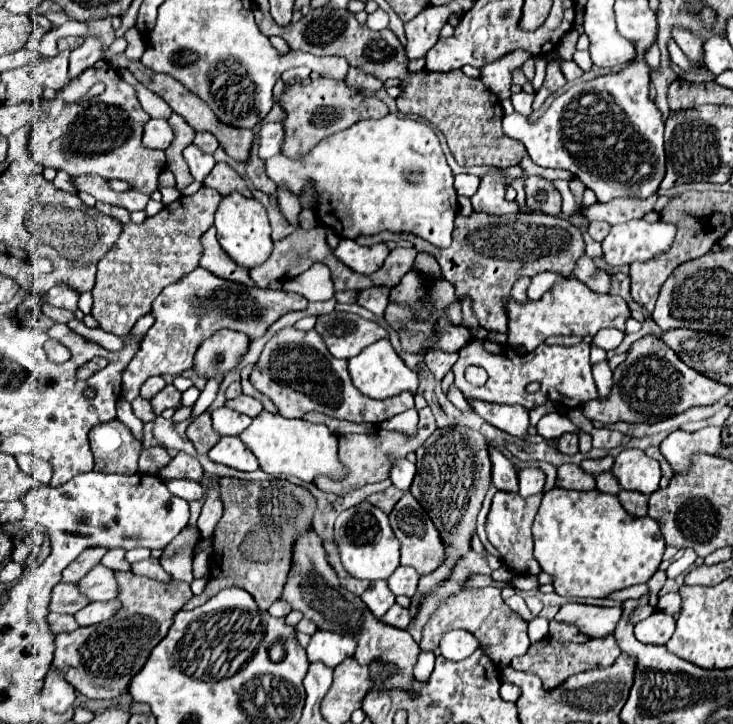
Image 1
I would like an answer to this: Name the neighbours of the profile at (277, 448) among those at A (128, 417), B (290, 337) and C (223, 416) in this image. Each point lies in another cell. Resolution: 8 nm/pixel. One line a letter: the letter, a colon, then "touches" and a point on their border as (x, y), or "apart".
A: apart
B: touches (289, 417)
C: touches (247, 427)

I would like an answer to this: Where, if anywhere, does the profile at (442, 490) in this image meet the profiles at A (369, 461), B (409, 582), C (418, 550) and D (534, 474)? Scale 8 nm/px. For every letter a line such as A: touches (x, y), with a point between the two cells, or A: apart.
A: touches (427, 439)
B: touches (417, 587)
C: touches (435, 528)
D: apart

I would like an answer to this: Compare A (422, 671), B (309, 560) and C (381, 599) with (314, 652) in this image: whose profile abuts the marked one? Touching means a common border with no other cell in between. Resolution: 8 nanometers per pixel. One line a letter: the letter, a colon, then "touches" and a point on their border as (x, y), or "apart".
A: apart
B: touches (343, 634)
C: apart

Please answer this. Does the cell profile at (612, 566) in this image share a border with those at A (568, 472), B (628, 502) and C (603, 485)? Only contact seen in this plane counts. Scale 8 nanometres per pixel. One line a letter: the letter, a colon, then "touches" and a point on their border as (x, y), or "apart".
A: touches (575, 489)
B: touches (627, 511)
C: touches (605, 492)

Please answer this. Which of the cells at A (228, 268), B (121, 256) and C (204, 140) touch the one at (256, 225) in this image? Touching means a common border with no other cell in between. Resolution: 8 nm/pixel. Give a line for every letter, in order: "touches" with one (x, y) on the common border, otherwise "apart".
A: touches (226, 252)
B: touches (216, 210)
C: apart

